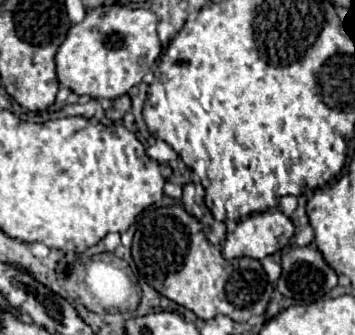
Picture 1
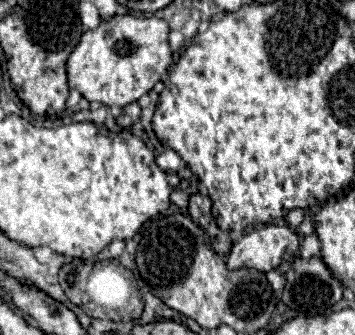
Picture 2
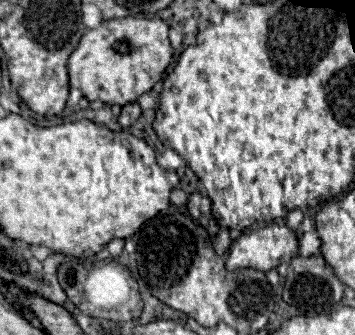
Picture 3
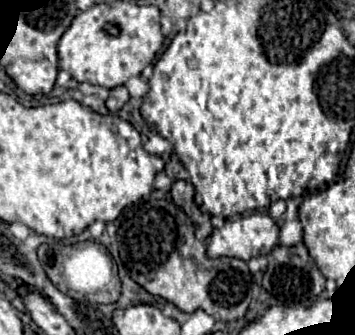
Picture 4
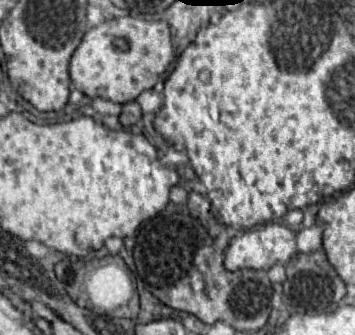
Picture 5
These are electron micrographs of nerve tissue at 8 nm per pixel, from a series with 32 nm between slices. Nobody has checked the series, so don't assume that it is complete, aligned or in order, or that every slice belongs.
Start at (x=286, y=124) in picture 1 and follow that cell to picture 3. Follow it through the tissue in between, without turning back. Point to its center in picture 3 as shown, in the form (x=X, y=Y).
(x=271, y=108)

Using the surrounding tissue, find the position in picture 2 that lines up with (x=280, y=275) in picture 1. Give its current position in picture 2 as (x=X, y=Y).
(x=284, y=288)

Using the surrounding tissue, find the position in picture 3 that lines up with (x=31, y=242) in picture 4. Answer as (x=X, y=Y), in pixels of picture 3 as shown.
(x=50, y=261)

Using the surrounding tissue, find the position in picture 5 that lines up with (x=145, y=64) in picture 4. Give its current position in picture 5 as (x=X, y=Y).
(x=156, y=79)

